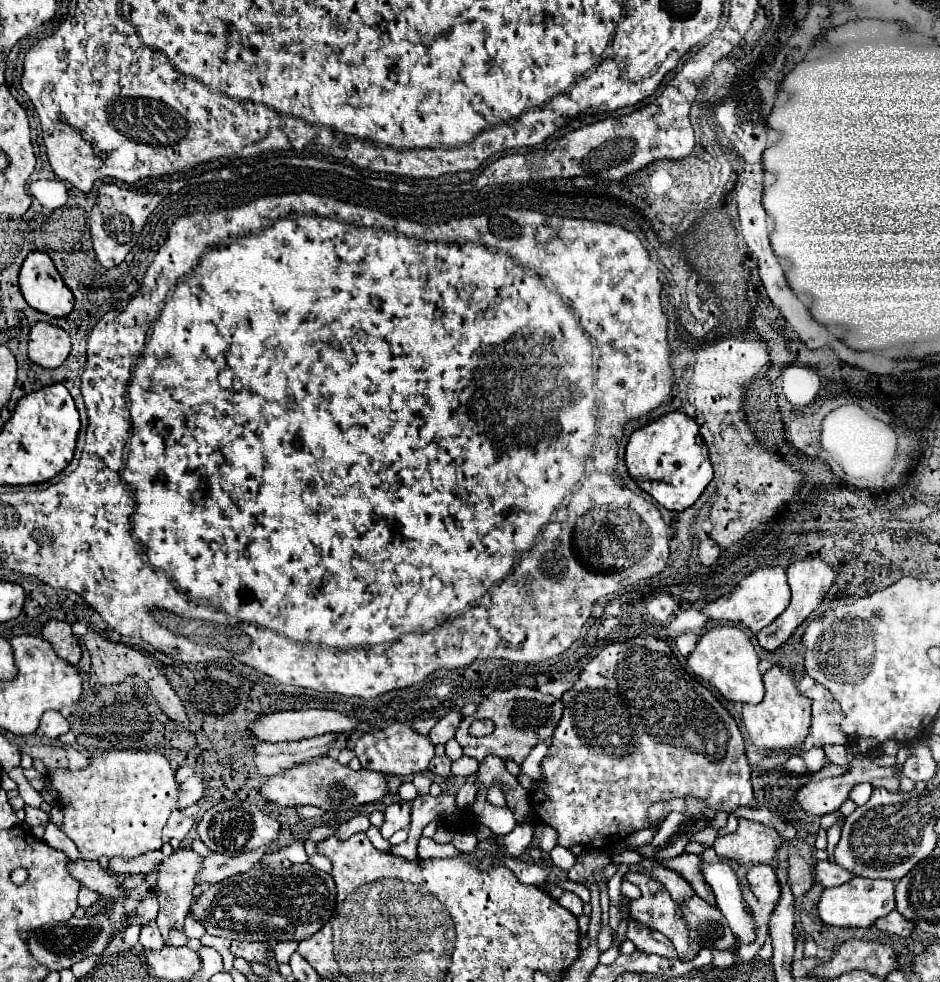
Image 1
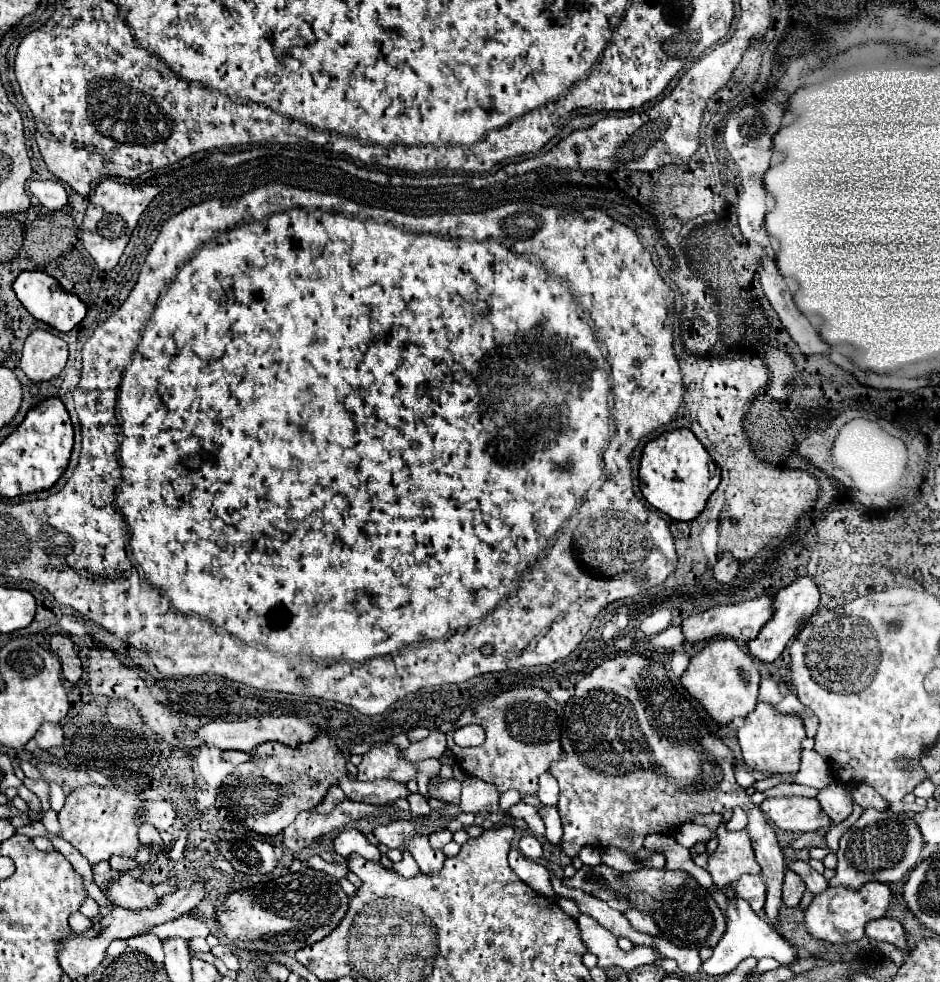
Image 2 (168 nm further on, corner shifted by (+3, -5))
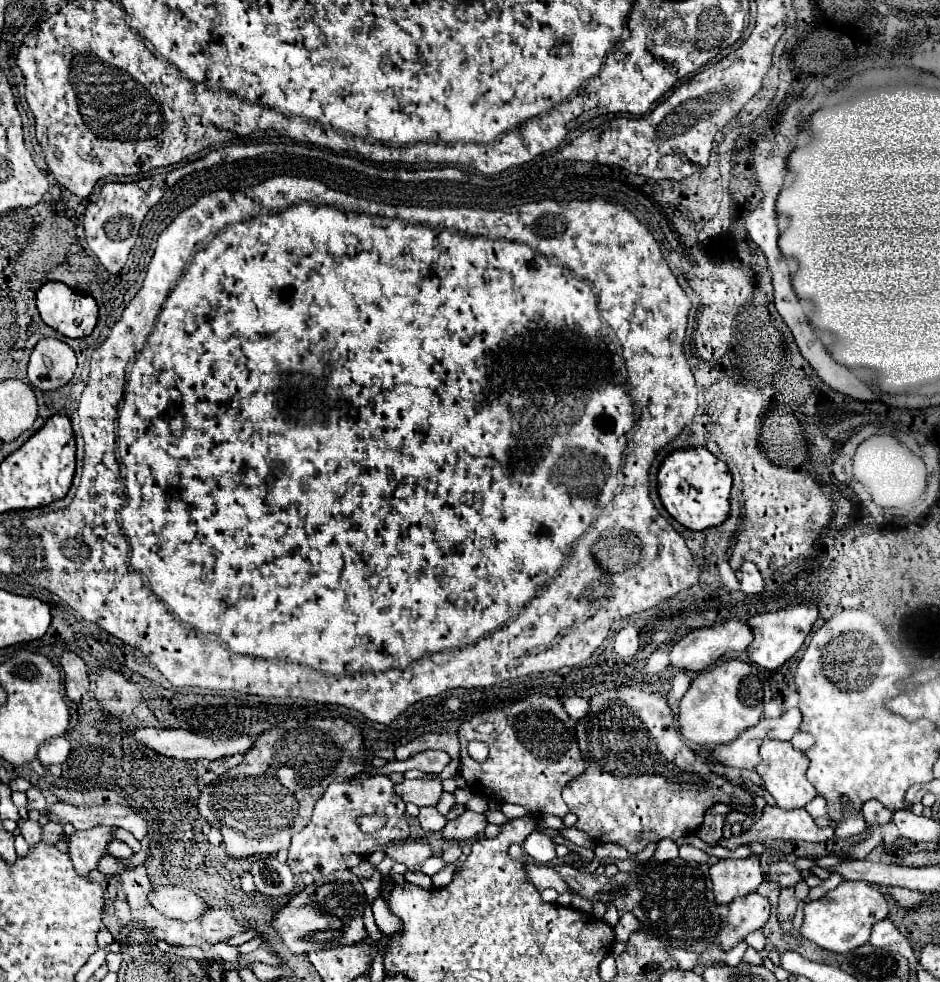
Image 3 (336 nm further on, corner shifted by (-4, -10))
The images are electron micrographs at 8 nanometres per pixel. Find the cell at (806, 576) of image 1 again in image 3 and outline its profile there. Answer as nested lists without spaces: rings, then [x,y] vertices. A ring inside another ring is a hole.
[[[792,604],[778,612],[768,612],[768,614],[758,614],[748,618],[746,624],[754,634],[752,644],[746,648],[748,658],[766,670],[776,670],[800,650],[816,618],[818,618],[818,608],[814,604]]]

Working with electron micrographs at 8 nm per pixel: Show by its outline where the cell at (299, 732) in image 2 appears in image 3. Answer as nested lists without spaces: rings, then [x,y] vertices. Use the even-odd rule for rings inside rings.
[[[136,728],[128,732],[138,744],[168,756],[168,758],[176,758],[176,760],[216,760],[216,758],[224,758],[224,756],[232,756],[232,754],[244,754],[252,748],[254,744],[254,736],[244,736],[244,738],[224,738],[224,740],[214,740],[214,738],[206,738],[200,734],[192,734],[188,730],[176,730],[176,728]]]

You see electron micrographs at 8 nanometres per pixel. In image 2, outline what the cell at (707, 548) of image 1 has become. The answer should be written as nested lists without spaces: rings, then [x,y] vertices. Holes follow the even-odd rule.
[[[727,551],[721,553],[721,557],[717,559],[717,563],[711,567],[713,569],[713,577],[719,583],[729,583],[735,579],[737,569],[739,569],[739,561],[733,559],[733,555],[729,555]]]

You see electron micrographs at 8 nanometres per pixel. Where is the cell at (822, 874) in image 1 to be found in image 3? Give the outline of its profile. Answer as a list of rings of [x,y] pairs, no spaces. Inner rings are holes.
[[[786,860],[770,864],[764,876],[768,882],[776,882],[780,888],[788,888],[788,886],[794,886],[800,882],[800,872]]]

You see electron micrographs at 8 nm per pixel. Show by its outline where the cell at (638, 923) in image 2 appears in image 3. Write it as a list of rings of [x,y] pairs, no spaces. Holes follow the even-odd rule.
[[[624,912],[616,924],[616,942],[628,942],[628,936],[636,928],[642,928],[640,922],[636,920],[636,916],[632,916],[632,912]]]

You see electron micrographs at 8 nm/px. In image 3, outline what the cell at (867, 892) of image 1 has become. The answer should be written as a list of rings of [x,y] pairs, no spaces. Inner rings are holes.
[[[842,882],[838,888],[830,890],[824,898],[806,902],[804,906],[804,924],[802,936],[810,942],[826,948],[830,952],[848,952],[864,942],[868,942],[872,924],[888,916],[886,896],[872,888],[868,882]]]

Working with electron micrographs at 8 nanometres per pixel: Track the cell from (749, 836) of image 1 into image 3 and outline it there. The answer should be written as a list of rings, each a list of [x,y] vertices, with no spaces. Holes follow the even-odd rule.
[[[756,856],[746,860],[718,860],[714,866],[710,866],[710,878],[716,904],[724,906],[738,896],[748,896],[756,892],[756,888],[764,882],[760,860]]]

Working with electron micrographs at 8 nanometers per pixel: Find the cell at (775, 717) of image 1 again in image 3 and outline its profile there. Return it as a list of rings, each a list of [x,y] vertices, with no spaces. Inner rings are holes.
[[[766,738],[760,746],[760,756],[762,756],[762,762],[754,770],[760,774],[766,790],[776,798],[776,804],[780,808],[784,808],[784,810],[804,808],[810,800],[814,800],[816,790],[806,778],[808,758],[800,750],[794,750],[790,742],[780,742],[780,740]]]

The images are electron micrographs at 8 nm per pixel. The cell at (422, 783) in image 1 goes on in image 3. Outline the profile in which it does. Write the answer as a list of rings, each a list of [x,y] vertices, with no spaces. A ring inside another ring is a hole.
[[[424,806],[424,808],[420,808],[418,822],[420,822],[420,826],[422,826],[424,830],[428,830],[428,832],[440,832],[440,830],[444,828],[444,824],[446,824],[446,818],[444,818],[436,808]]]

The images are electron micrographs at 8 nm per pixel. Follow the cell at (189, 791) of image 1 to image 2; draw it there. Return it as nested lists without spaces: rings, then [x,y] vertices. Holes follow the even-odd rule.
[[[149,801],[147,805],[147,811],[149,811],[149,823],[153,823],[159,831],[167,831],[175,819],[177,819],[177,809],[175,809],[175,803],[173,801]]]

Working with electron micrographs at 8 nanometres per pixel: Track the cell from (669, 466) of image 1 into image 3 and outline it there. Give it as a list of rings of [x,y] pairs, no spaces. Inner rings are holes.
[[[706,448],[672,452],[658,472],[658,494],[668,514],[690,530],[720,526],[730,516],[732,474],[728,466]]]

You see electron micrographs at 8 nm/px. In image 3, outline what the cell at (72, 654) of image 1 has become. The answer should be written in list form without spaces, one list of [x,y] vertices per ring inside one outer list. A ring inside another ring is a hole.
[[[64,652],[60,658],[62,672],[64,672],[64,690],[66,698],[72,702],[80,702],[82,696],[88,692],[88,672],[84,660],[74,652]]]

